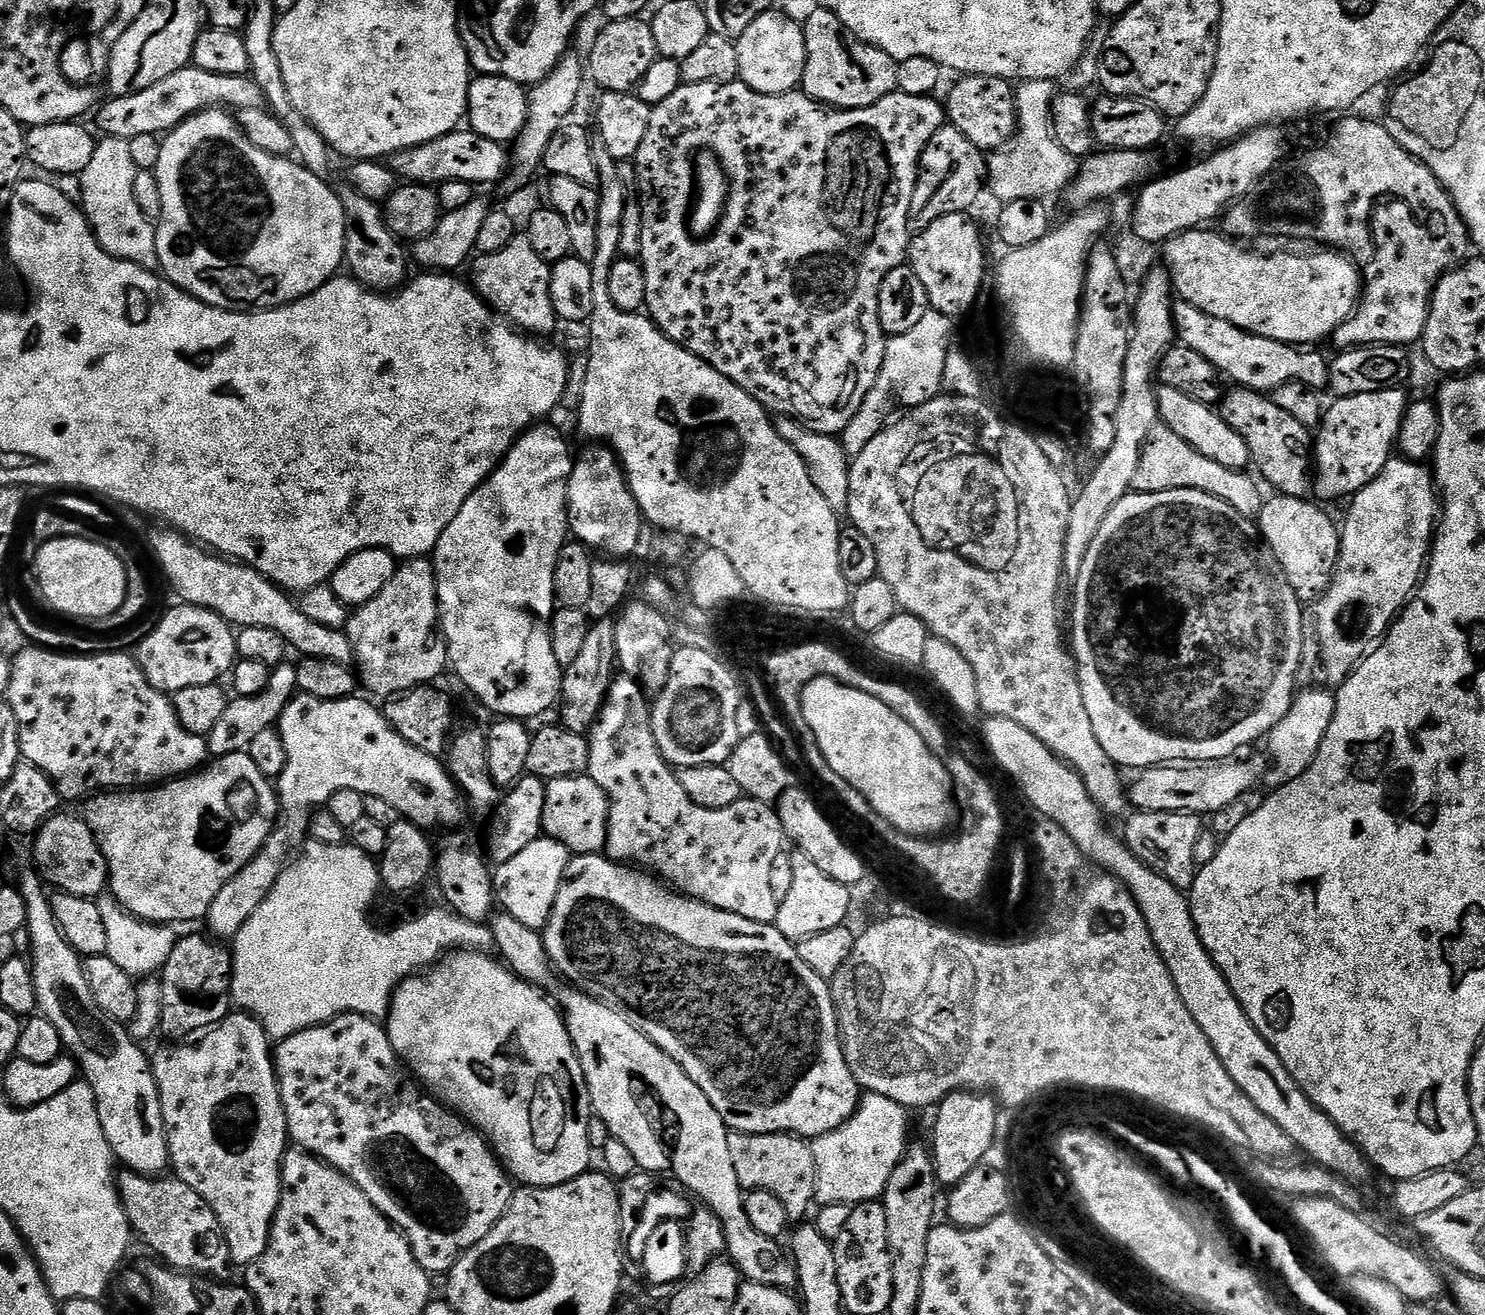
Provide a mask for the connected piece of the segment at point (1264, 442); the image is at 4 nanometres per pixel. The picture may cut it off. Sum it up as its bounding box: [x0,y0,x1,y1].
[1222,386,1314,496]

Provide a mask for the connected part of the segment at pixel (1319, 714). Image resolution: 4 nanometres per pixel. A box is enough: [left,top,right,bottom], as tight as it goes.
[1264,686,1336,790]

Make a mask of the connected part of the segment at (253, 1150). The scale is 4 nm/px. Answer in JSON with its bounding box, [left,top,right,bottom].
[150,1010,290,1266]

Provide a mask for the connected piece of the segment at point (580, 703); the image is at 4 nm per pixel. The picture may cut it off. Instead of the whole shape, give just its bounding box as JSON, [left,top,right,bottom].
[558,618,617,734]

